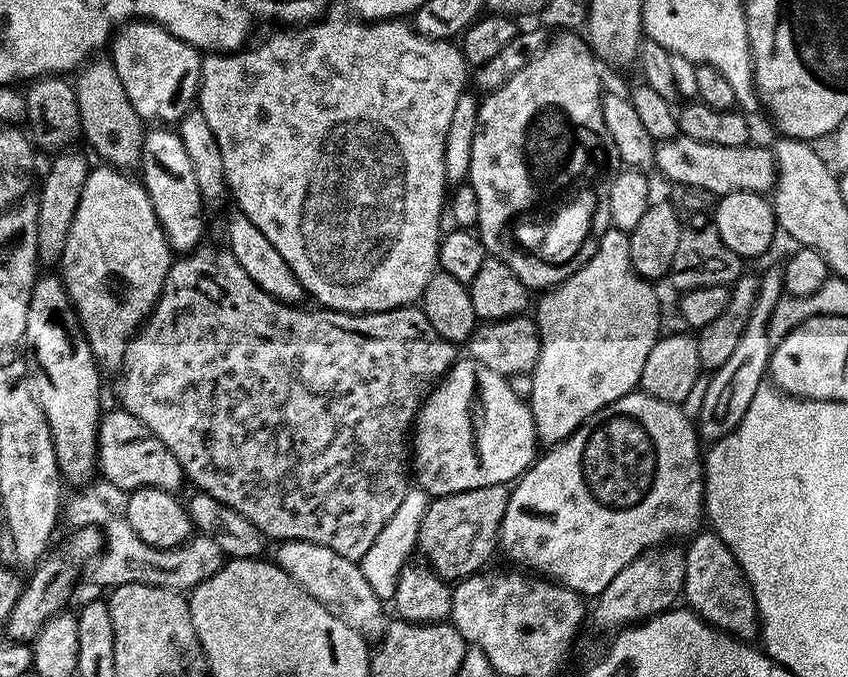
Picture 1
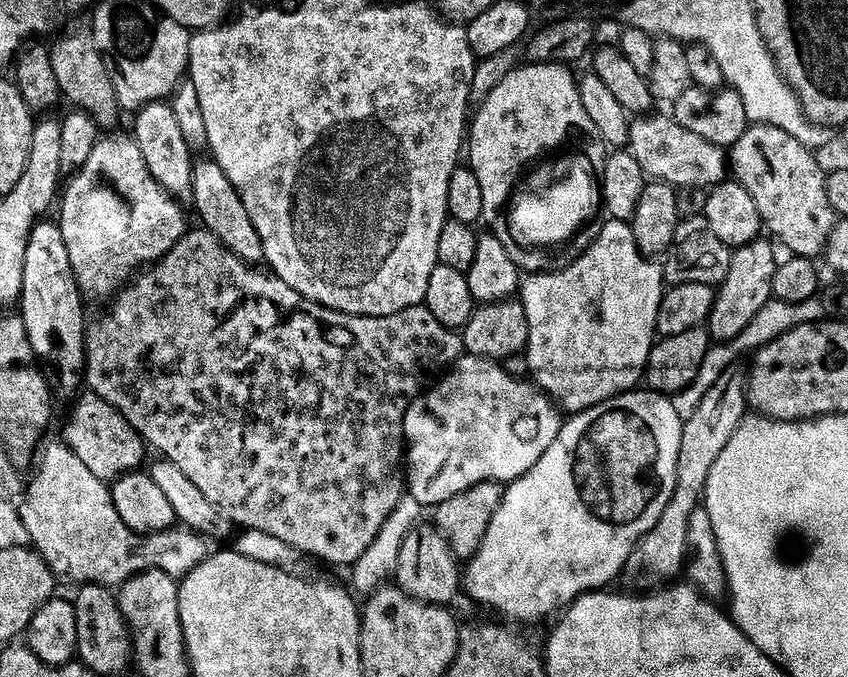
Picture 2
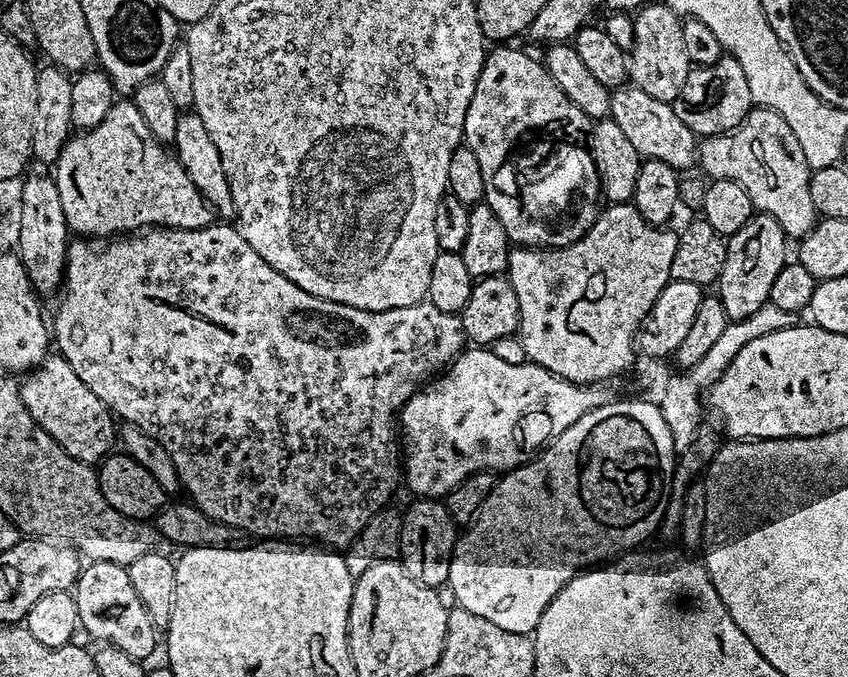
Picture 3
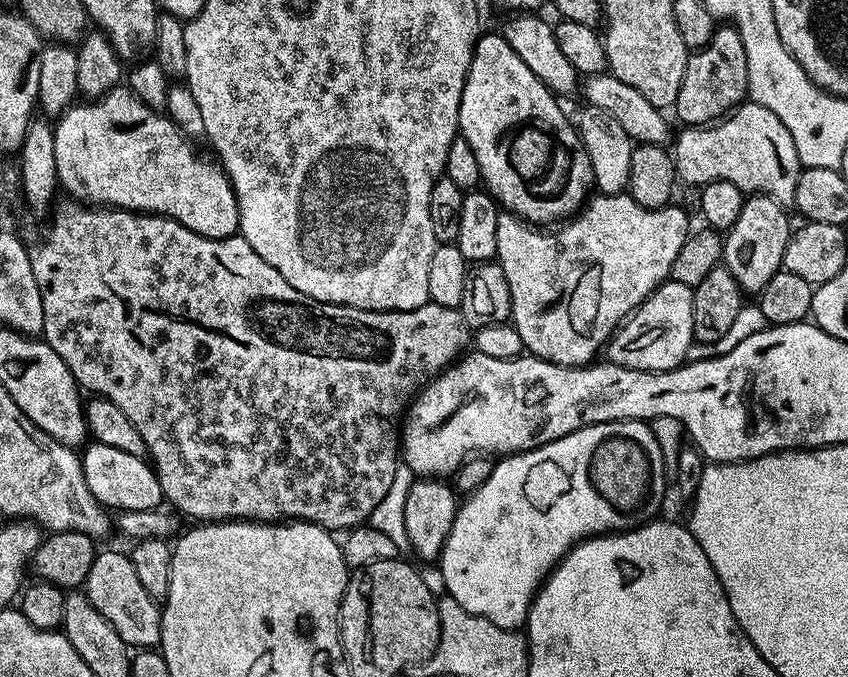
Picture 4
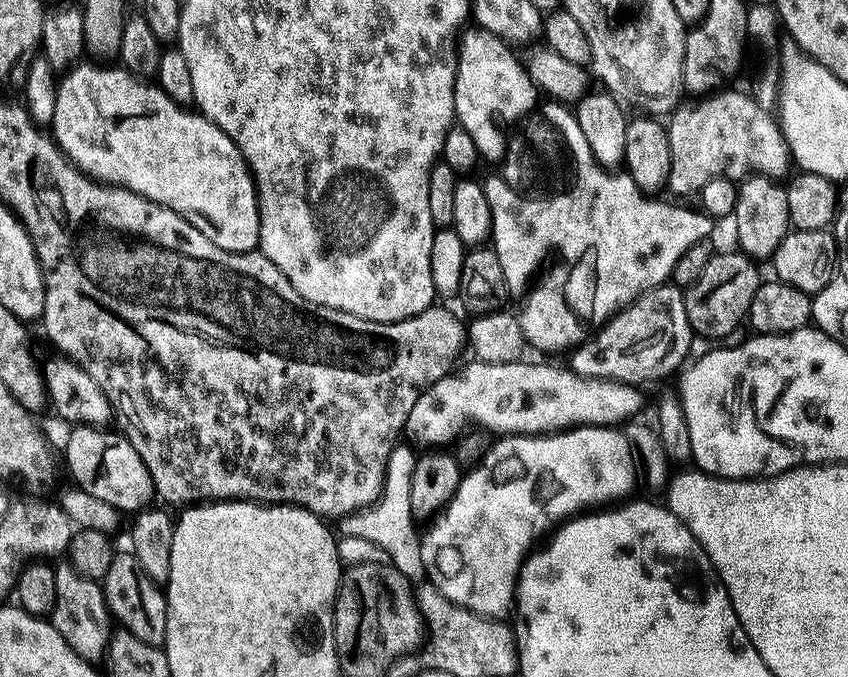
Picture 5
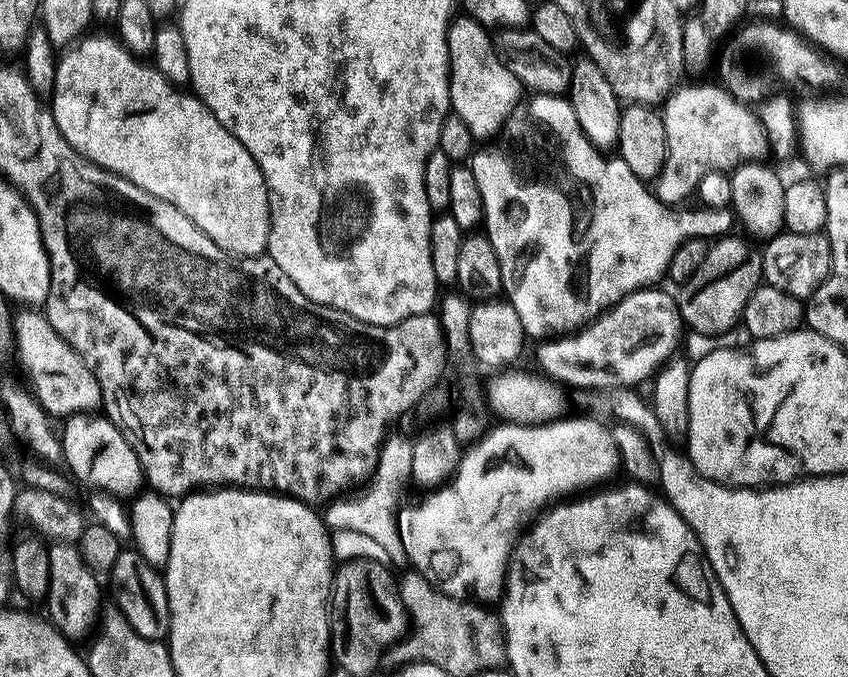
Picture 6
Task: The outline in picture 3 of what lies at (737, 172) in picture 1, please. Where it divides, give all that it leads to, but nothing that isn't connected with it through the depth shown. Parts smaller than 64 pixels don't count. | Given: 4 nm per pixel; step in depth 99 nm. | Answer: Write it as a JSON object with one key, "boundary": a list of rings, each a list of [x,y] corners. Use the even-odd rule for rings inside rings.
{"boundary":[[[621,86],[612,92],[612,110],[610,119],[622,126],[626,138],[638,150],[644,160],[657,160],[666,166],[683,170],[698,160],[698,138],[674,114],[671,104],[662,102],[658,98],[650,98],[641,88],[635,86]]]}

